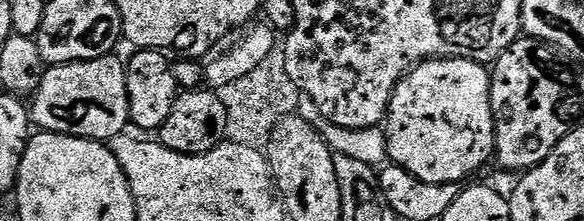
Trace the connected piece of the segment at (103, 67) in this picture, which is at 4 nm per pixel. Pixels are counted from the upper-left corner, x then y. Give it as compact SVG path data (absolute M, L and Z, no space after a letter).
M118 55L52 65L32 95L32 121L39 130L83 137L89 141L109 143L116 135L127 132L130 120L126 61Z

